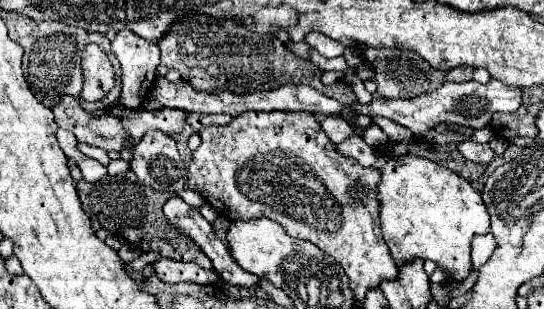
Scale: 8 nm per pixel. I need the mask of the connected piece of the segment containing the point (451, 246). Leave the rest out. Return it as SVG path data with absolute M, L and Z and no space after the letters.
M391 155L385 159L385 165L381 165L379 173L379 217L385 243L389 245L393 259L397 259L397 263L407 263L415 257L433 259L451 275L453 281L463 281L471 271L471 239L475 235L489 233L489 213L481 195L467 179L459 177L451 169L415 155Z

